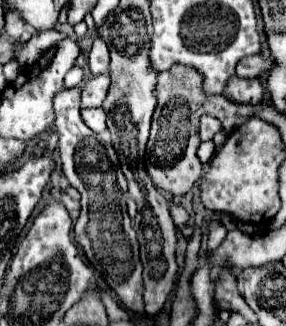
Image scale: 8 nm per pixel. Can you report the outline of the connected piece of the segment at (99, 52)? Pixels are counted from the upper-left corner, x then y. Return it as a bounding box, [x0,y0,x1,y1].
[89,37,109,75]

